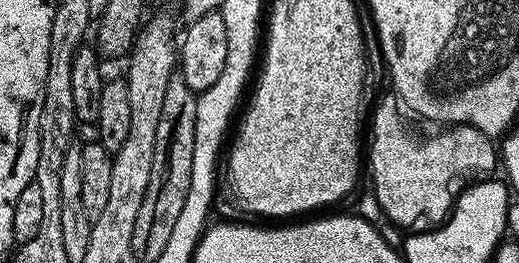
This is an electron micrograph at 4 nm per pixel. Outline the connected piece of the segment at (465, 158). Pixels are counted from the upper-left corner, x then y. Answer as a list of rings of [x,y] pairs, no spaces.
[[[397,96],[382,97],[378,106],[372,109],[372,129],[374,138],[370,141],[370,181],[374,184],[374,197],[386,217],[394,225],[405,231],[424,233],[442,225],[451,213],[458,198],[468,185],[495,176],[494,168],[499,168],[500,153],[492,142],[491,134],[481,133],[471,125],[447,124],[439,133],[410,133],[408,126],[398,114],[400,101]]]

